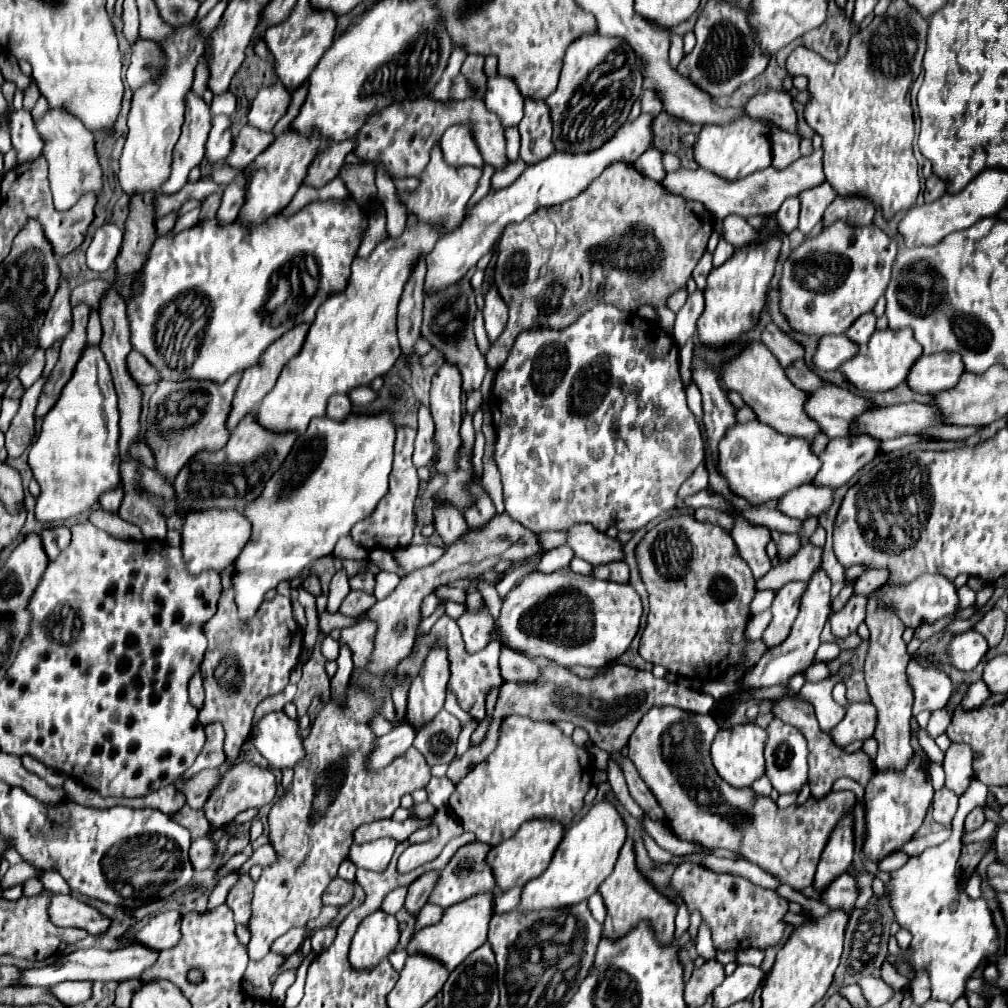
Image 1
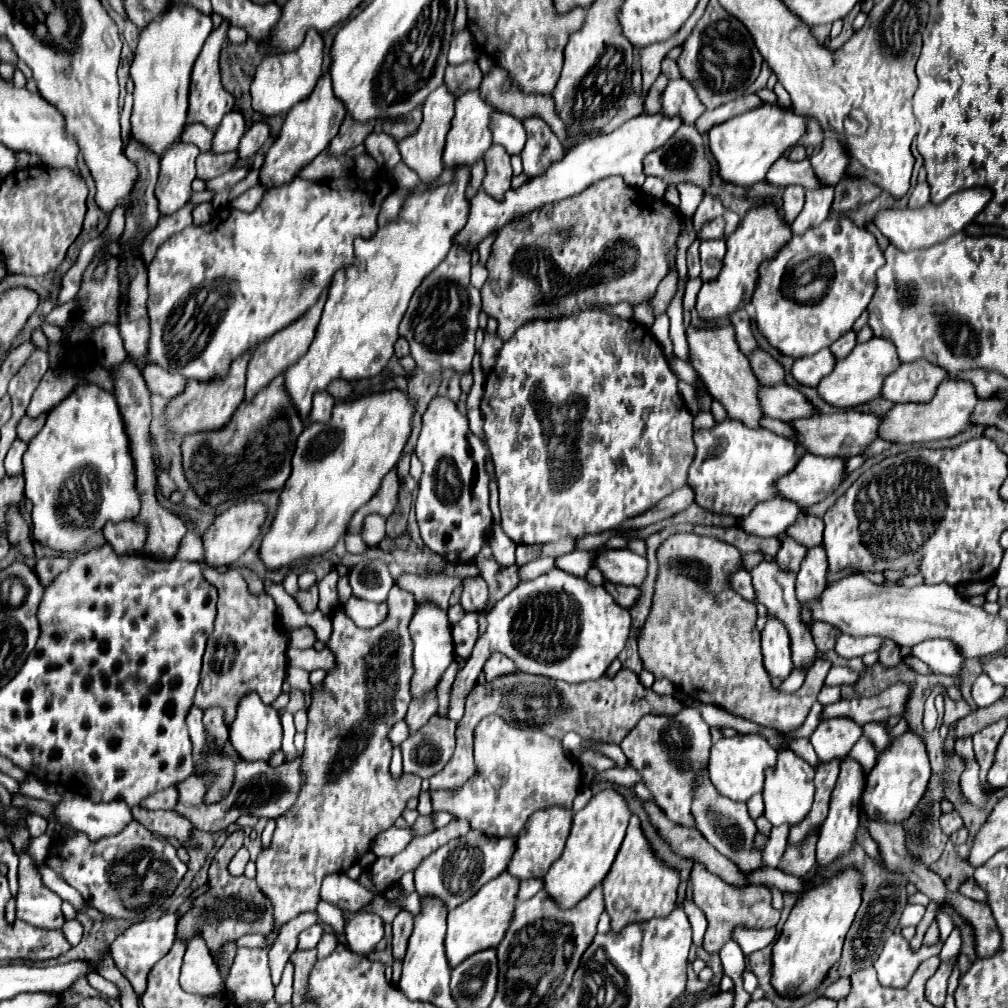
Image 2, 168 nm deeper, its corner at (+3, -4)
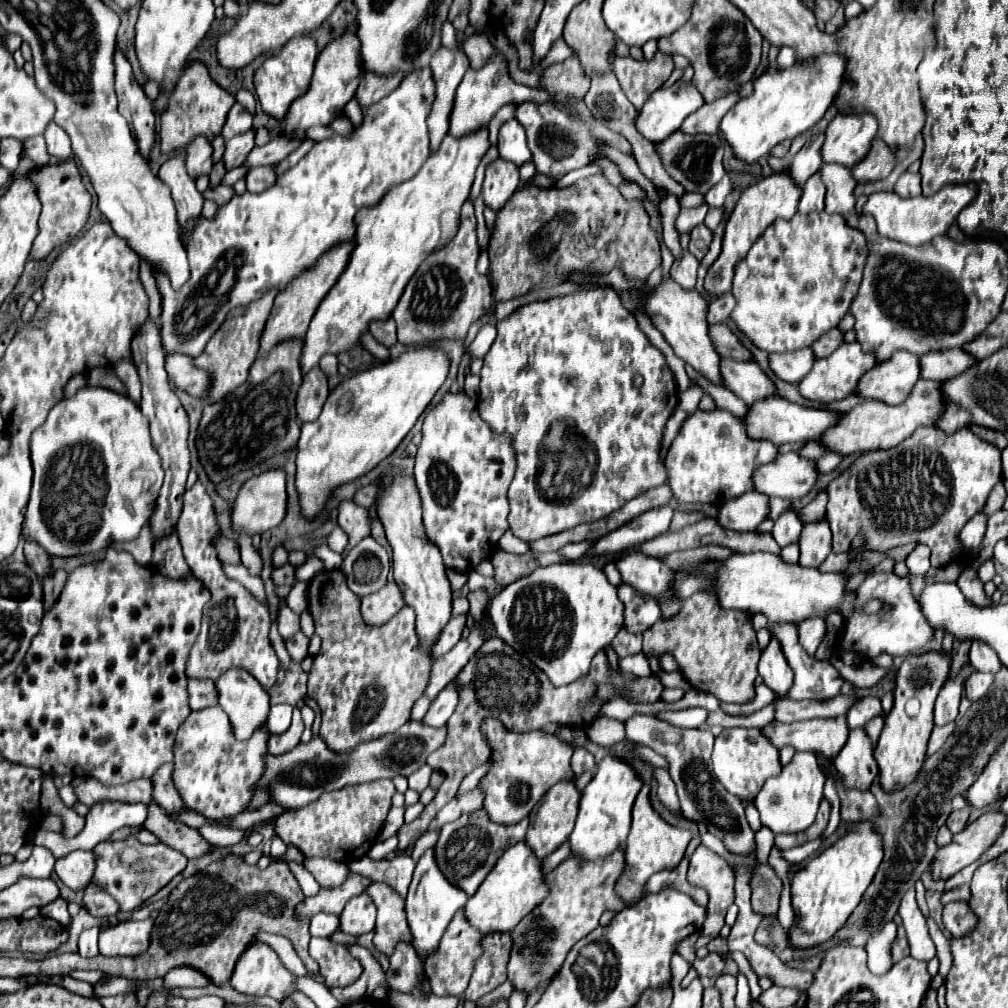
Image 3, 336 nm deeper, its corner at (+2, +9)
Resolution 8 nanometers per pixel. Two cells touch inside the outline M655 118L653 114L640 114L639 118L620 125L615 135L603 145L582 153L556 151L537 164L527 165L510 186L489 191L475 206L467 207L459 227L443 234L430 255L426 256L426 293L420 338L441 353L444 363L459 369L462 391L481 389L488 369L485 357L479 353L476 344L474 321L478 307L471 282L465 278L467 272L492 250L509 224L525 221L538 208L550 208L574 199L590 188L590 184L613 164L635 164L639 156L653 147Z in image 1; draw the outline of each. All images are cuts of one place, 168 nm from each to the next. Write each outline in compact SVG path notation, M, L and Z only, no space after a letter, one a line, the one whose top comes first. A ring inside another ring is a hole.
M640 114L639 118L620 125L615 135L604 141L603 145L587 152L553 152L545 160L527 165L521 176L510 186L495 192L489 191L475 206L467 207L459 227L443 234L430 255L424 259L426 262L424 291L435 293L460 280L471 268L475 268L480 258L492 250L495 242L501 238L503 229L509 224L525 221L538 208L550 208L574 199L579 193L590 188L590 184L613 164L635 164L639 156L653 147L652 126L655 118L653 114Z
M462 276L444 290L425 293L420 325L420 338L428 341L432 349L441 353L444 363L459 369L462 391L465 392L481 389L488 369L485 357L479 353L476 344L474 321L478 307L475 302L475 291L469 281Z

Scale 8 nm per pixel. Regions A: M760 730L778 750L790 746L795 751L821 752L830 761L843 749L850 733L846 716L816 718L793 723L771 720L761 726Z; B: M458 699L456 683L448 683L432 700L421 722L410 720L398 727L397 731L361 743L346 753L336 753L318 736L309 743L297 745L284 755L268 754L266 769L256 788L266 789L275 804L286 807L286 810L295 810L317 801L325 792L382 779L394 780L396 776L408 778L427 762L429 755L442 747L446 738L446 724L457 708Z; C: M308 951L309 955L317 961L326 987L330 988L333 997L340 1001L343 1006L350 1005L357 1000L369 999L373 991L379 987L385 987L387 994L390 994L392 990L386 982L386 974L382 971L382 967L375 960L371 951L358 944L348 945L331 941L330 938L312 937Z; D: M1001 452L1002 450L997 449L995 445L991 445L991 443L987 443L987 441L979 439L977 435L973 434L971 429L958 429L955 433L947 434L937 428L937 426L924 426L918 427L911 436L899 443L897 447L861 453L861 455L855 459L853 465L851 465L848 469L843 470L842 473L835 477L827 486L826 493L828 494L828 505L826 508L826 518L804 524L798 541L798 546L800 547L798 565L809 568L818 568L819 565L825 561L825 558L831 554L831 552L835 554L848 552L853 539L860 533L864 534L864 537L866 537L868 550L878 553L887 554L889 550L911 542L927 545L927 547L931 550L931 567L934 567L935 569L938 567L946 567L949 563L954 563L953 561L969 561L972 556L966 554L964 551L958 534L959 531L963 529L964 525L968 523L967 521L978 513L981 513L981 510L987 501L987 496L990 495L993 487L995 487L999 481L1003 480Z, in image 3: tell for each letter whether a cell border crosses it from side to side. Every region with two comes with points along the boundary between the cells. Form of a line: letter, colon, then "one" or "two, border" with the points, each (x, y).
A: one
B: two, border (419, 722), (435, 727), (445, 726)
C: two, border (349, 945), (349, 951), (358, 959), (363, 969), (362, 972), (349, 985), (330, 988)
D: two, border (827, 518), (831, 531), (832, 551)

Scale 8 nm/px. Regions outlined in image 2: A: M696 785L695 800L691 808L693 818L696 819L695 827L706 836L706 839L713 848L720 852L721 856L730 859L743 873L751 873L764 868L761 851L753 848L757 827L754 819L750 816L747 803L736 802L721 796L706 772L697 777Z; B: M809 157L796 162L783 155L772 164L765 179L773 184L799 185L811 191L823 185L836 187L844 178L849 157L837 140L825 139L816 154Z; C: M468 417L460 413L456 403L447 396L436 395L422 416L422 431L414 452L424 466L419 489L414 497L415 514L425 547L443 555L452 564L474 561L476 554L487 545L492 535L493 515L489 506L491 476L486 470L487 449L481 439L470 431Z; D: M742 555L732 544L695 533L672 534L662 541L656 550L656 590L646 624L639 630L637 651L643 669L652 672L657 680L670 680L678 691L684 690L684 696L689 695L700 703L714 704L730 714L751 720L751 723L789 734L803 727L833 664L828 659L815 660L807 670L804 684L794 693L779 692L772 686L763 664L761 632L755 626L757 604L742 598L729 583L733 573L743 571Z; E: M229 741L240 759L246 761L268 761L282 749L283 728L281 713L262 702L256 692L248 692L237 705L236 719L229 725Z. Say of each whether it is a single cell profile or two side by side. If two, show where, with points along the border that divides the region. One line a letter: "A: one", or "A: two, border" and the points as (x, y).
A: one
B: two, border (809, 159), (809, 164), (821, 185)
C: one
D: one
E: one

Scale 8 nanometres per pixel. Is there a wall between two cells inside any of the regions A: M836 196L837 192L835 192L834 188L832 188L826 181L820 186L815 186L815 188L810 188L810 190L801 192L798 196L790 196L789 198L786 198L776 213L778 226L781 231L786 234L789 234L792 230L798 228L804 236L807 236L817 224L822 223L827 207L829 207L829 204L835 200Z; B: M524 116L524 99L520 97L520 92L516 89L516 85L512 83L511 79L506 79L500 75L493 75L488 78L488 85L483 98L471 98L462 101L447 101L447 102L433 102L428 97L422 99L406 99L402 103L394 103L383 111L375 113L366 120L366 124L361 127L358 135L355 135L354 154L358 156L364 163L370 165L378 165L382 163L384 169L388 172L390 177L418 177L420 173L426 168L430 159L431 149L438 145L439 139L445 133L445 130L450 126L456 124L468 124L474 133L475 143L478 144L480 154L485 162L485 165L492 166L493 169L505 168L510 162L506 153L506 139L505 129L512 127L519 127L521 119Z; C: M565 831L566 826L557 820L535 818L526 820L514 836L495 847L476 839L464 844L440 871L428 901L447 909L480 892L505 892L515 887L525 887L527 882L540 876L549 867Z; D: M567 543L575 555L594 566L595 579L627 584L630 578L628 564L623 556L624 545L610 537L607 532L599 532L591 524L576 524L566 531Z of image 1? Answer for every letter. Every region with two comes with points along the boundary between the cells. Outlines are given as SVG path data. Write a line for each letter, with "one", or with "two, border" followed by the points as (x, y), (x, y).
A: two, border (798, 196), (799, 214), (797, 227)
B: two, border (483, 98), (486, 108), (498, 118), (500, 125), (504, 129)
C: two, border (494, 847), (486, 856), (486, 863), (493, 873), (496, 889)
D: two, border (623, 561), (605, 563), (602, 566), (594, 567)

